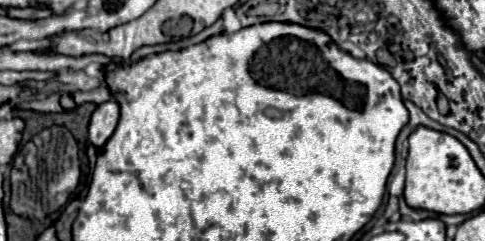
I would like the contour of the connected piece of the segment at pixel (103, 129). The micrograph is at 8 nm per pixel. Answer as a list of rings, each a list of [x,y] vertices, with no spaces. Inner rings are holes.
[[[109,100],[101,106],[97,106],[97,110],[91,116],[91,124],[89,124],[89,142],[97,148],[101,148],[109,136],[115,132],[115,126],[119,122],[119,104],[117,100]]]

